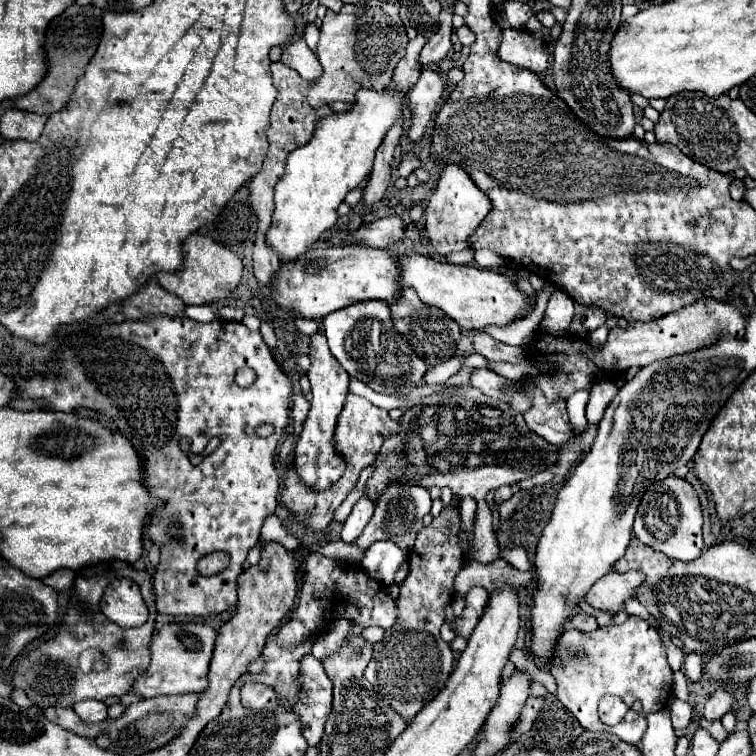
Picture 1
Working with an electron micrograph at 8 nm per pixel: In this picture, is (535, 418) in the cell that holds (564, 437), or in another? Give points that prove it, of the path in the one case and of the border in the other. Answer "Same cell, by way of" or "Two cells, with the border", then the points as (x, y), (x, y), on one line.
Same cell, by way of (559, 437), (533, 424)

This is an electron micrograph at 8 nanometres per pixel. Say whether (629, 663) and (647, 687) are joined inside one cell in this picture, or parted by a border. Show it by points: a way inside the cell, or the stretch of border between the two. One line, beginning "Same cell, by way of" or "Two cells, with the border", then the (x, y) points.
Same cell, by way of (625, 683)

